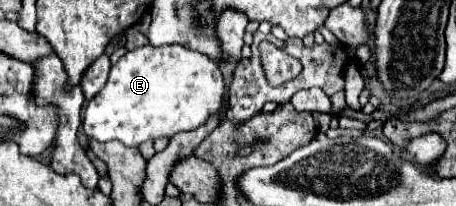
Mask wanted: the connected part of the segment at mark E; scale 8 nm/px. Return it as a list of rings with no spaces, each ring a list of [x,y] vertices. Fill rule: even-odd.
[[[145,45],[139,49],[129,51],[111,67],[109,79],[105,87],[87,103],[83,113],[83,131],[89,139],[97,139],[101,143],[117,139],[123,145],[137,147],[149,139],[161,139],[161,137],[173,137],[179,131],[191,131],[201,125],[211,115],[219,115],[221,119],[225,113],[217,113],[225,103],[225,79],[217,67],[215,61],[205,57],[203,53],[197,53],[193,49],[185,49],[183,45]]]

